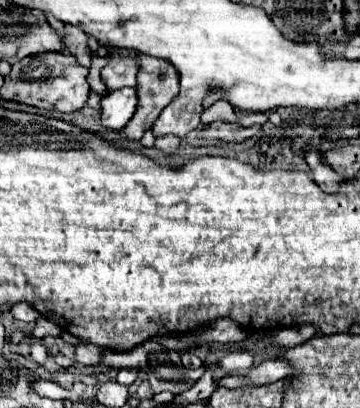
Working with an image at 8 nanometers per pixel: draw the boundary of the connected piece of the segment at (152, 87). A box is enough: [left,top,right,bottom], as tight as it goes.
[122,53,180,139]

